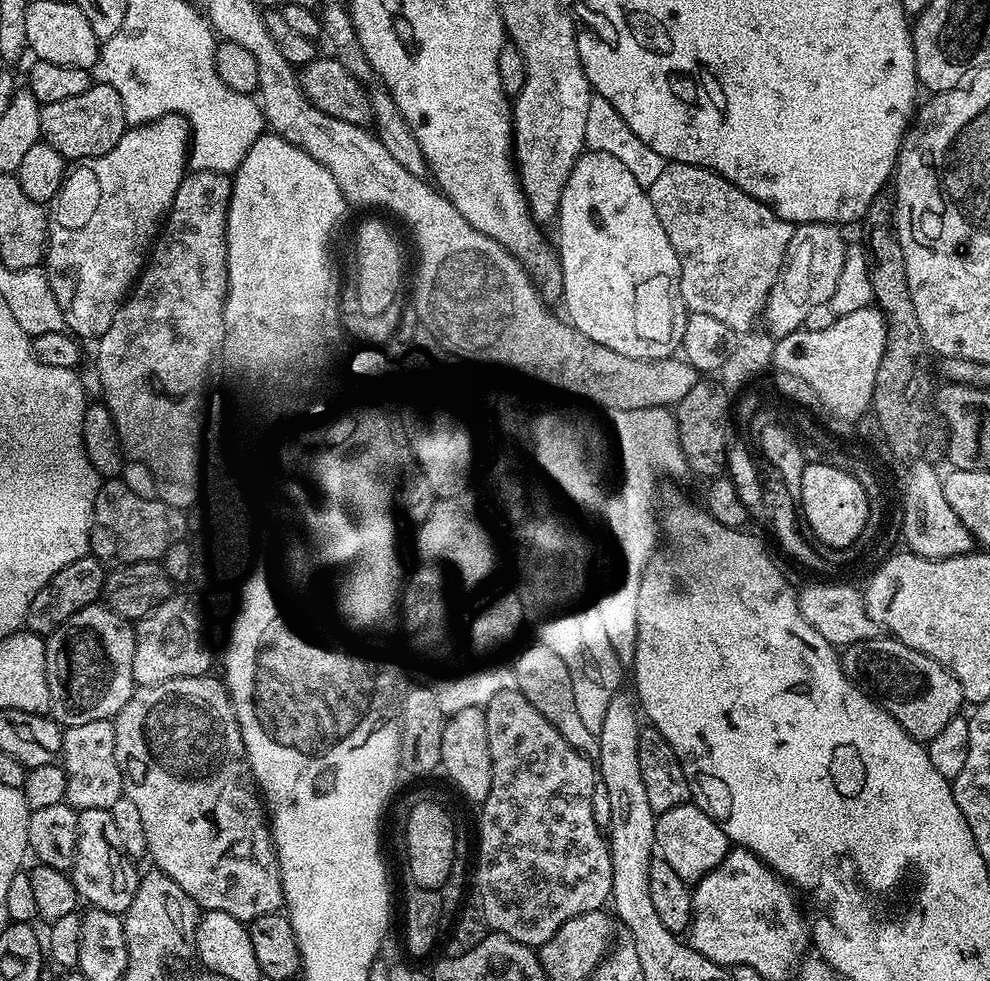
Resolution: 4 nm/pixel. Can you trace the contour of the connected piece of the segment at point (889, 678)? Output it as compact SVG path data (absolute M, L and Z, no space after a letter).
M873 638L863 640L857 644L847 645L846 656L856 663L856 668L860 671L863 687L867 689L873 700L884 708L893 718L911 734L915 740L927 742L946 727L946 722L950 722L955 716L961 715L960 704L965 703L964 695L960 689L960 683L956 681L949 672L934 658L922 654L918 650L908 648L898 639L887 638L880 640Z

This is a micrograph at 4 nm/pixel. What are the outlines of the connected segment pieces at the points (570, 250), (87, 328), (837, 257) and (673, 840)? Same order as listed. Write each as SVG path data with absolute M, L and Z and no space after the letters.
M585 150L581 152L578 162L566 182L566 190L562 190L562 202L558 213L559 224L558 255L562 266L562 286L564 287L562 301L564 300L565 306L568 307L567 319L576 325L576 329L582 334L586 334L586 338L590 338L602 346L610 346L610 350L614 350L618 354L626 354L627 357L661 360L666 356L679 353L684 342L689 313L680 289L680 259L674 246L670 244L670 238L650 202L645 185L640 184L638 178L634 178L634 174L630 174L630 170L626 170L625 164L618 162L618 158L614 158L614 154Z
M171 112L165 116L158 117L150 124L137 124L129 127L122 134L122 138L112 149L101 156L92 156L89 160L81 160L75 165L76 168L67 173L64 178L64 185L58 190L58 194L50 201L48 213L48 246L44 253L42 267L48 273L50 290L54 290L54 298L58 298L60 313L64 319L65 329L71 335L81 341L95 342L99 340L106 330L110 330L110 322L114 314L124 303L131 287L136 283L149 255L150 249L162 227L162 221L168 215L168 209L174 202L174 194L178 194L178 186L183 182L188 168L188 154L190 151L190 129L185 116L179 116L176 112Z
M834 224L795 225L788 253L784 256L784 268L772 287L764 309L763 319L768 320L773 337L789 336L791 332L800 331L808 311L817 305L831 305L849 250L840 232L843 231Z
M696 803L674 806L674 810L659 813L656 818L656 847L659 855L678 874L678 878L695 882L717 868L730 851L728 835L703 812Z

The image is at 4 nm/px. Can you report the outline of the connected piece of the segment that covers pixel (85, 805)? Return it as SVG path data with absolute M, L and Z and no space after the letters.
M112 720L85 722L82 726L64 728L59 759L66 774L66 803L80 812L107 808L124 796L122 774L118 770L118 758L114 758L114 730Z

